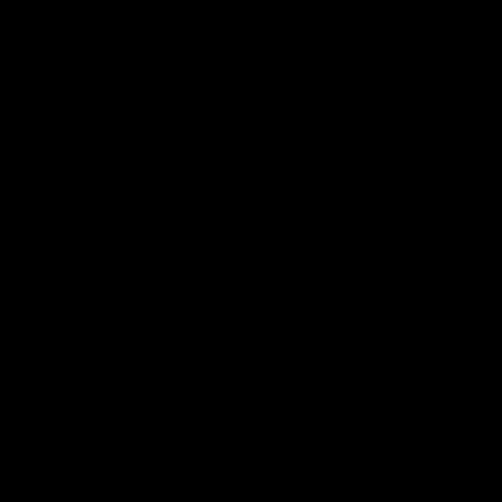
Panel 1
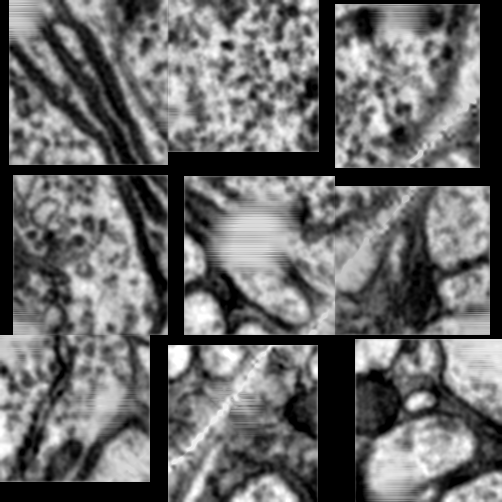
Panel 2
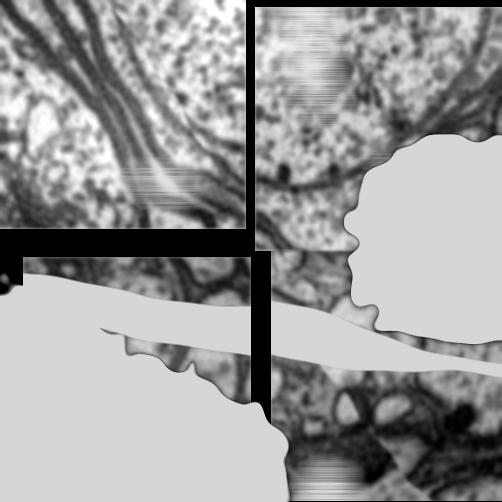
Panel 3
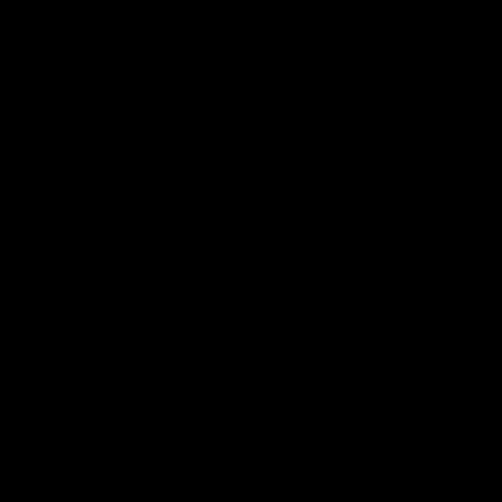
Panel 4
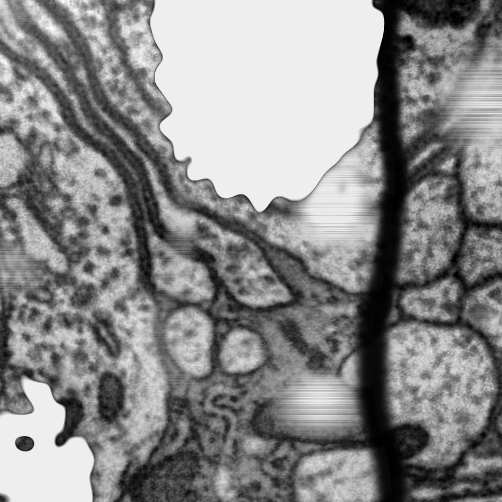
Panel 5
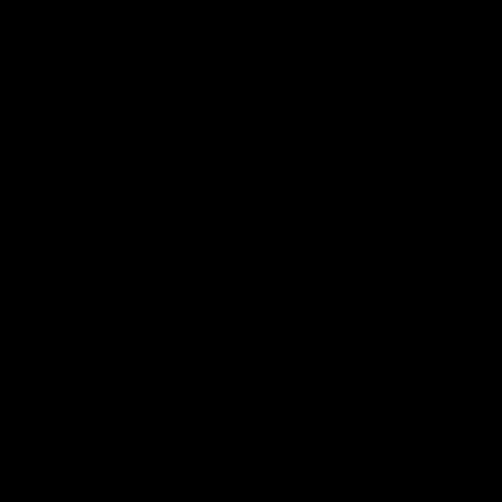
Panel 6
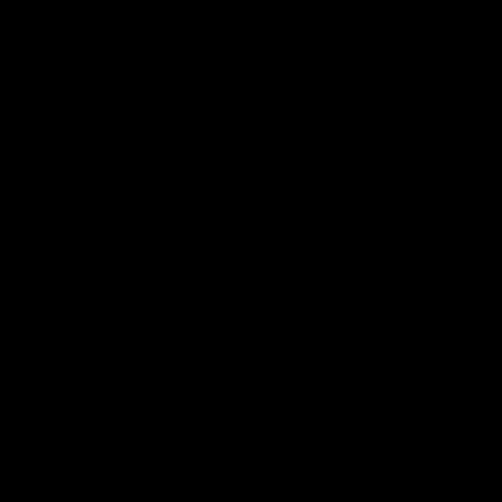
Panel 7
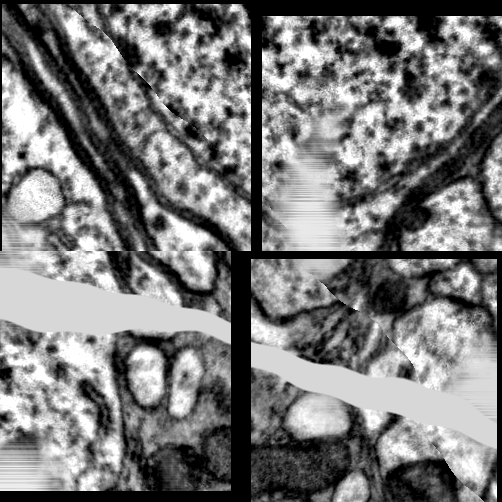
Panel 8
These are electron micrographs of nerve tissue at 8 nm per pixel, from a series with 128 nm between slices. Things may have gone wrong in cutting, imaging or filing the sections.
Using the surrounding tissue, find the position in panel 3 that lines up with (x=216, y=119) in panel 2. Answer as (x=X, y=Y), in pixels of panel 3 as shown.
(x=225, y=76)

